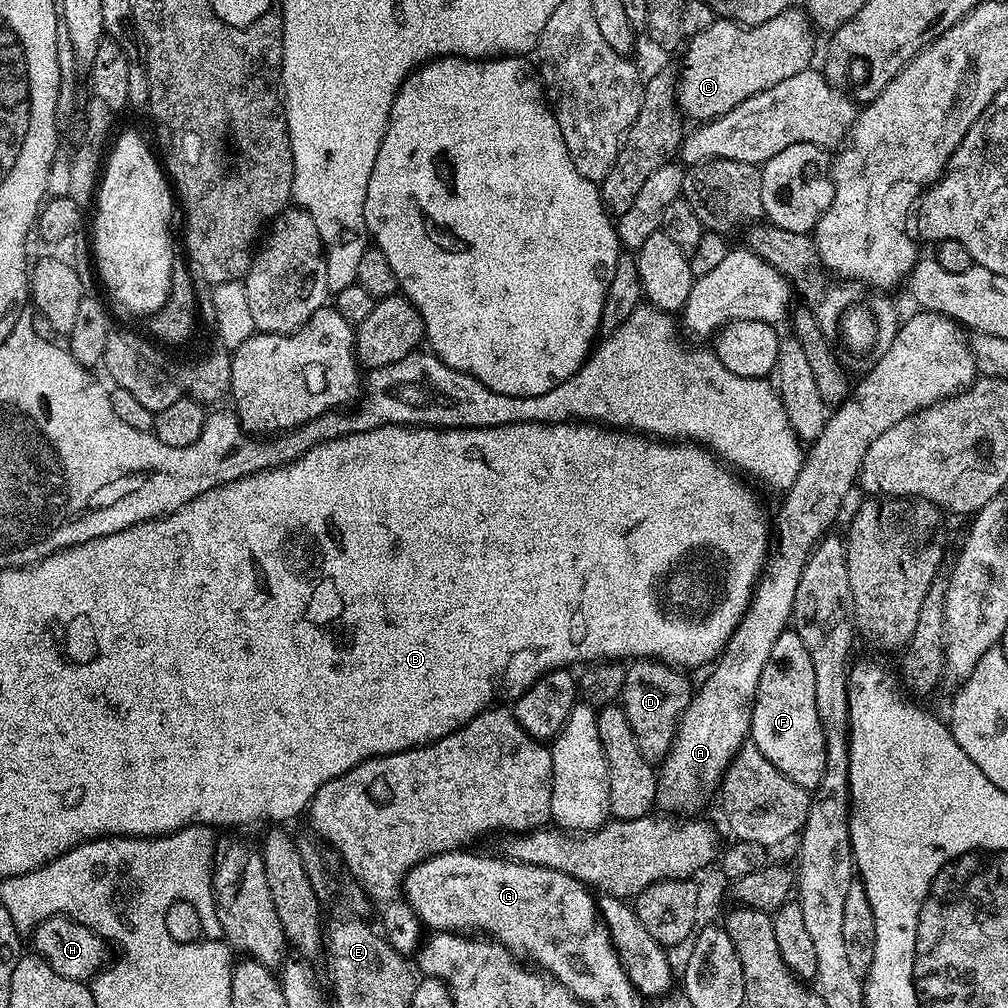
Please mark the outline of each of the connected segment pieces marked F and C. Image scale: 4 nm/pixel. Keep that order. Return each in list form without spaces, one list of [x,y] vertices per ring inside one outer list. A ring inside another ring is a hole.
[[[791,630],[782,633],[778,642],[774,642],[774,650],[770,650],[770,658],[766,658],[752,707],[750,740],[786,774],[786,778],[790,778],[790,782],[809,790],[822,782],[822,770],[826,770],[826,742],[814,692],[814,666],[802,638]]]
[[[790,6],[770,22],[741,26],[732,20],[717,18],[702,34],[687,41],[684,65],[678,68],[676,103],[685,117],[707,122],[734,110],[746,98],[770,86],[778,86],[785,78],[805,71],[812,60],[814,25],[803,11]]]

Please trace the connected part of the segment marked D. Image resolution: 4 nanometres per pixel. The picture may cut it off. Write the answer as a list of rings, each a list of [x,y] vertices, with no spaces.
[[[635,659],[626,669],[619,703],[626,714],[626,722],[630,722],[630,730],[634,730],[634,738],[638,738],[638,750],[642,750],[642,758],[659,766],[664,763],[668,751],[672,749],[680,715],[688,709],[688,704],[692,701],[694,684],[684,677],[687,675],[681,669],[664,664],[661,660]]]

